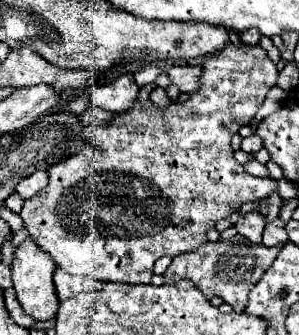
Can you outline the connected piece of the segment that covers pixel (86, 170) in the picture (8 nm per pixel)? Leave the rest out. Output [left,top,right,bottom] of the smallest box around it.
[20,44,278,284]

